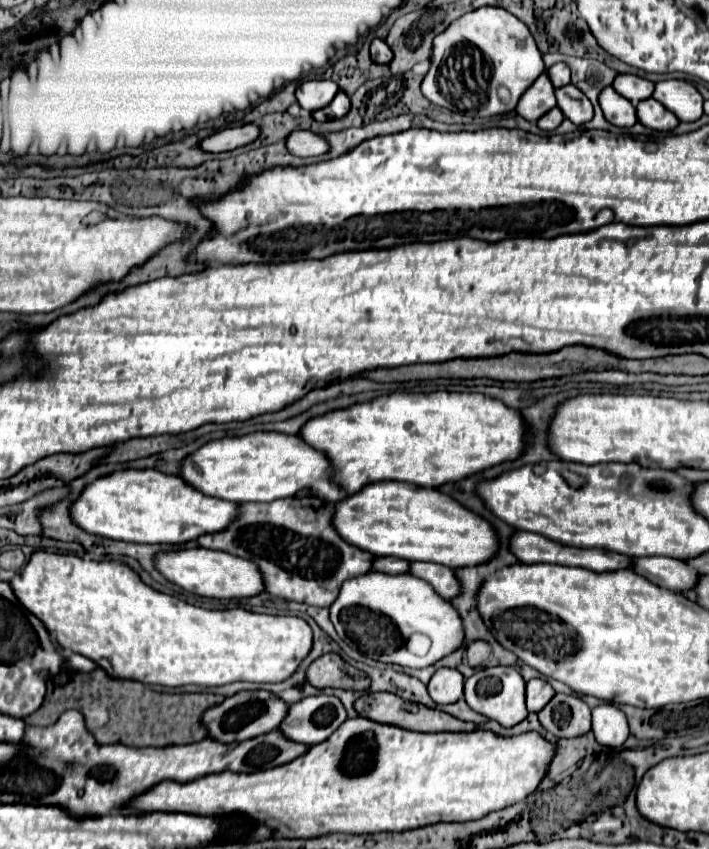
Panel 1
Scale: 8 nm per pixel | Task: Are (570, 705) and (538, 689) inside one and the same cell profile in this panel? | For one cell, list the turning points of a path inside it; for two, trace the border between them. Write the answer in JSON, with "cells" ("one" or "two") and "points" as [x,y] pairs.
{"cells":"two","points":[[538,713],[549,703],[549,700],[551,700],[551,698],[553,698],[553,696],[558,691]]}

